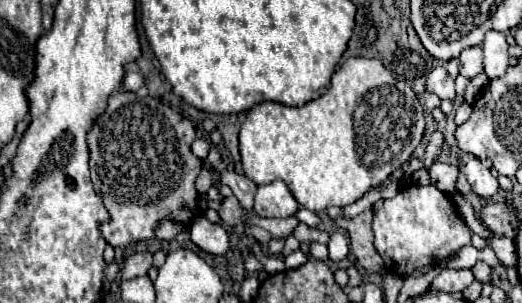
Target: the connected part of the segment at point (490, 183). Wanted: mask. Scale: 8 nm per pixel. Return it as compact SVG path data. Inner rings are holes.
M471 157L471 159L463 165L463 175L465 175L467 181L471 183L473 191L475 191L479 197L483 197L483 199L493 197L493 195L499 191L497 179L491 175L491 171L489 171L477 157Z

